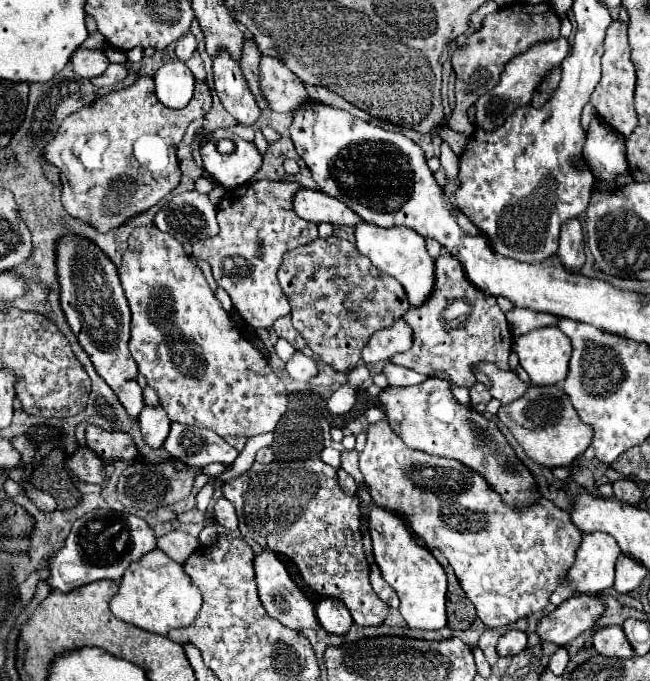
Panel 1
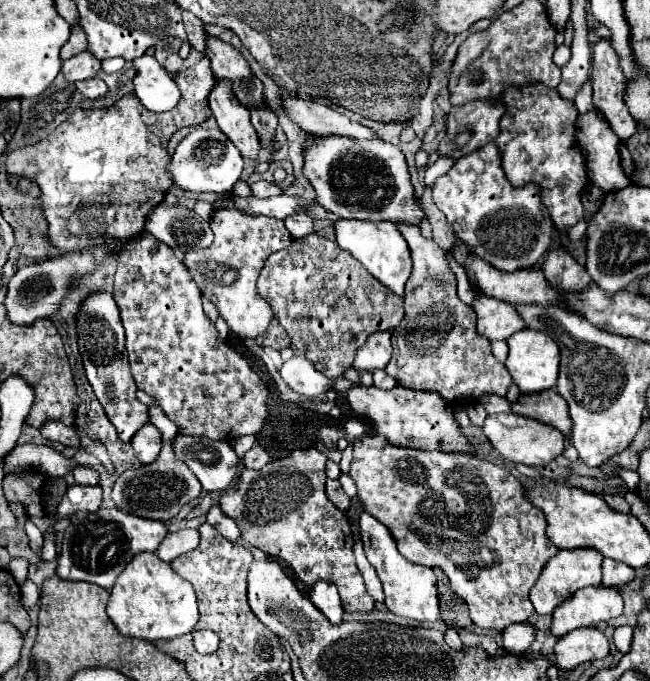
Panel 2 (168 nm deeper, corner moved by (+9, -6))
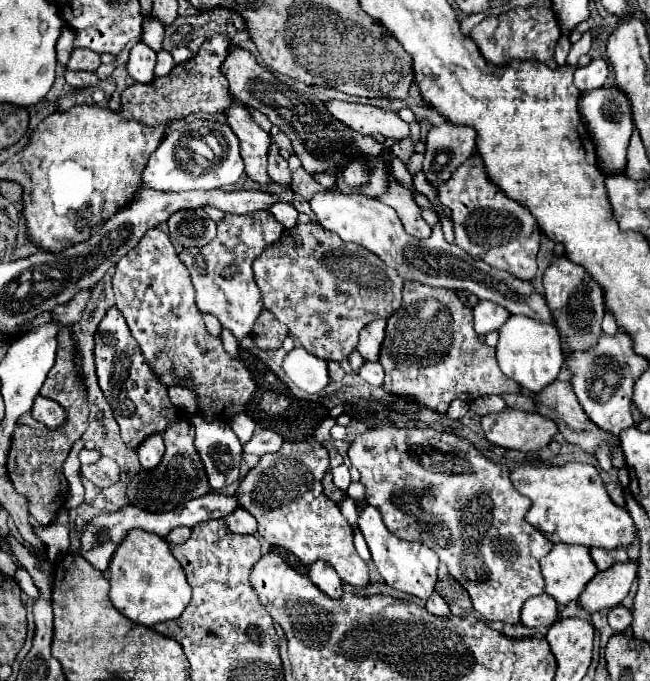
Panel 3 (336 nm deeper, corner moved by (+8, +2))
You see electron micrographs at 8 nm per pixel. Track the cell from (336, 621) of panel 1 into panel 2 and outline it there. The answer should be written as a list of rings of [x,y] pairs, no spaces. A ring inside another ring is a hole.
[[[318,580],[318,582],[312,586],[310,600],[324,612],[324,616],[326,616],[332,624],[340,624],[340,622],[342,622],[344,608],[342,608],[342,604],[340,604],[338,588],[336,588],[332,582],[328,582],[328,580]]]

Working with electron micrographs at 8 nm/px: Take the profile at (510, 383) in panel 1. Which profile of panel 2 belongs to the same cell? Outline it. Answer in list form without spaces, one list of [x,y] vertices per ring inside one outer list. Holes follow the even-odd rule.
[[[556,390],[538,392],[534,396],[522,394],[518,398],[518,402],[512,404],[512,412],[538,420],[542,424],[548,424],[548,426],[560,430],[562,434],[570,434],[570,428],[572,428],[568,404]]]

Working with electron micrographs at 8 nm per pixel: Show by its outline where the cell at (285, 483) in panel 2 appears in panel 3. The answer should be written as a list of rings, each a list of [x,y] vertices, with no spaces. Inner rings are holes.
[[[283,442],[281,450],[275,454],[265,454],[257,462],[255,468],[247,472],[247,476],[239,482],[237,496],[239,496],[239,508],[251,512],[257,520],[257,534],[267,540],[273,546],[281,546],[289,552],[293,552],[305,566],[311,566],[317,560],[323,560],[331,566],[335,566],[339,578],[345,584],[351,584],[355,588],[365,588],[369,580],[369,568],[367,564],[359,558],[353,546],[353,528],[343,520],[343,514],[339,512],[339,506],[329,500],[323,494],[321,480],[329,468],[329,450],[321,442]]]

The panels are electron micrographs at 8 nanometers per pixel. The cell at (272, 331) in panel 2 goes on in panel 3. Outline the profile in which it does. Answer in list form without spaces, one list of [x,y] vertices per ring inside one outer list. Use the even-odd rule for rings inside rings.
[[[263,310],[255,322],[253,328],[253,340],[261,346],[261,348],[279,348],[281,340],[287,336],[287,330],[283,324],[279,324],[275,320],[275,316],[271,316],[269,310]]]

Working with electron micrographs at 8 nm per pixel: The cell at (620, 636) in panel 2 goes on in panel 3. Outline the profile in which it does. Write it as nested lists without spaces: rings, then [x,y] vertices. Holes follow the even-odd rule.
[[[615,606],[615,608],[609,610],[607,620],[609,620],[609,626],[617,634],[625,634],[629,630],[629,626],[631,626],[631,612],[627,608],[623,608],[623,606]]]

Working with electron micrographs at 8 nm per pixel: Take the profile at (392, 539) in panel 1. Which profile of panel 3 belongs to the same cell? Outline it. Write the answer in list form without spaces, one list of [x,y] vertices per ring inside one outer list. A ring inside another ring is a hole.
[[[365,506],[359,514],[359,530],[365,536],[365,542],[371,550],[373,556],[373,564],[379,570],[379,574],[383,576],[385,584],[401,590],[405,594],[411,594],[415,598],[421,598],[423,602],[431,598],[431,594],[435,592],[435,582],[437,582],[437,564],[439,558],[433,550],[429,550],[423,544],[415,544],[415,542],[407,542],[407,540],[399,540],[397,536],[393,536],[387,526],[383,524],[383,518],[379,514],[379,510],[375,506]]]

